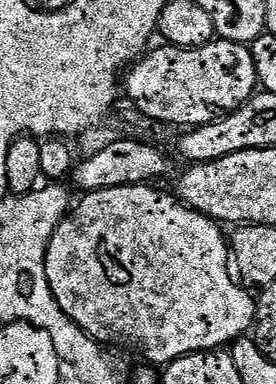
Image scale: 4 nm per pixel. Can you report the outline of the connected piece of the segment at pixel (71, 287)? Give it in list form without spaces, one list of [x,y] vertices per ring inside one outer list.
[[[136,183],[80,196],[51,236],[45,271],[61,311],[87,336],[100,346],[120,345],[140,353],[152,366],[166,367],[178,357],[219,351],[250,334],[257,321],[257,301],[233,276],[229,241],[219,230],[220,222],[184,205],[170,192],[151,188],[155,187]]]

